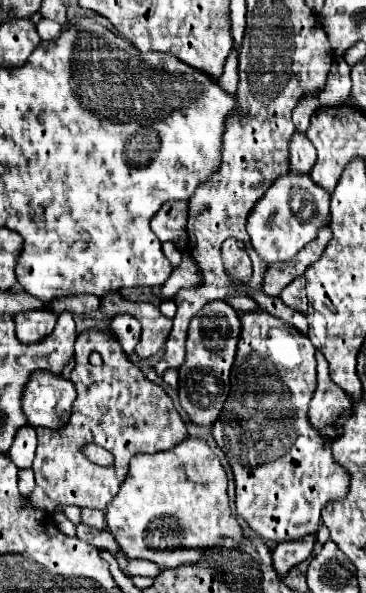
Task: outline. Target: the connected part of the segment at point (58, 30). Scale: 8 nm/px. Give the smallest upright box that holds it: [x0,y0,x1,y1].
[36,20,64,40]

